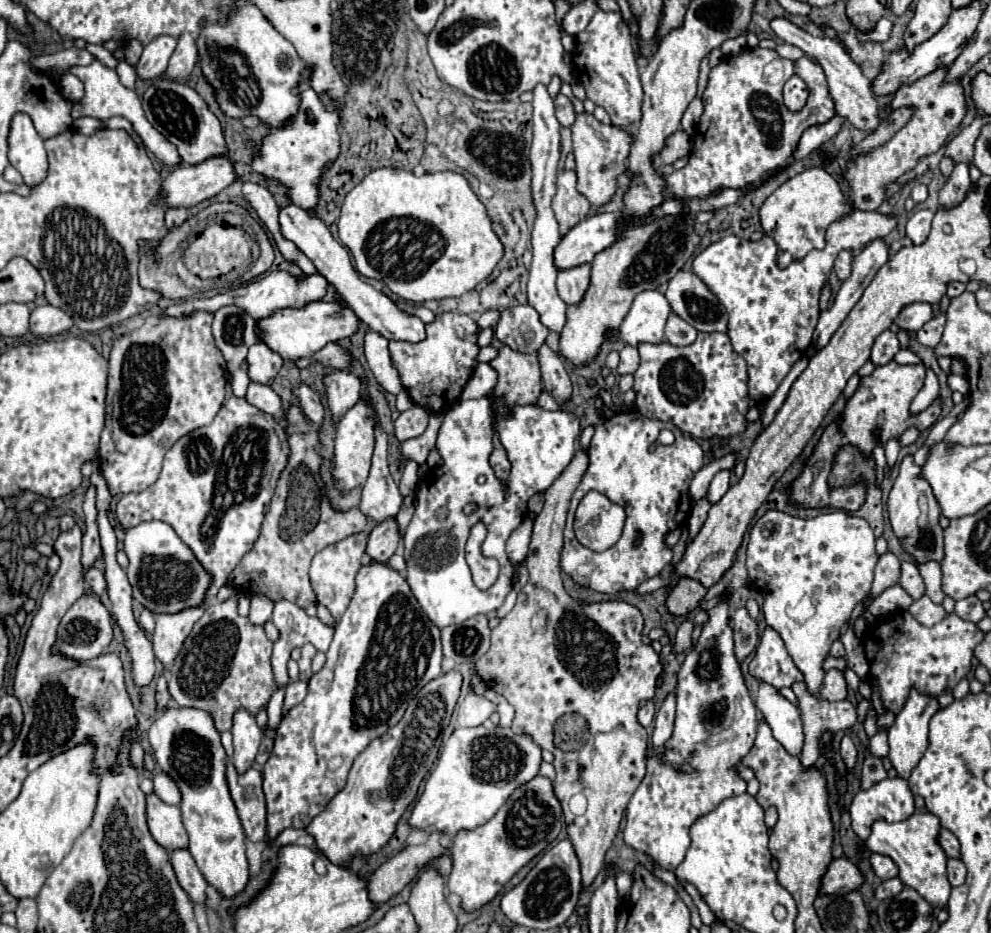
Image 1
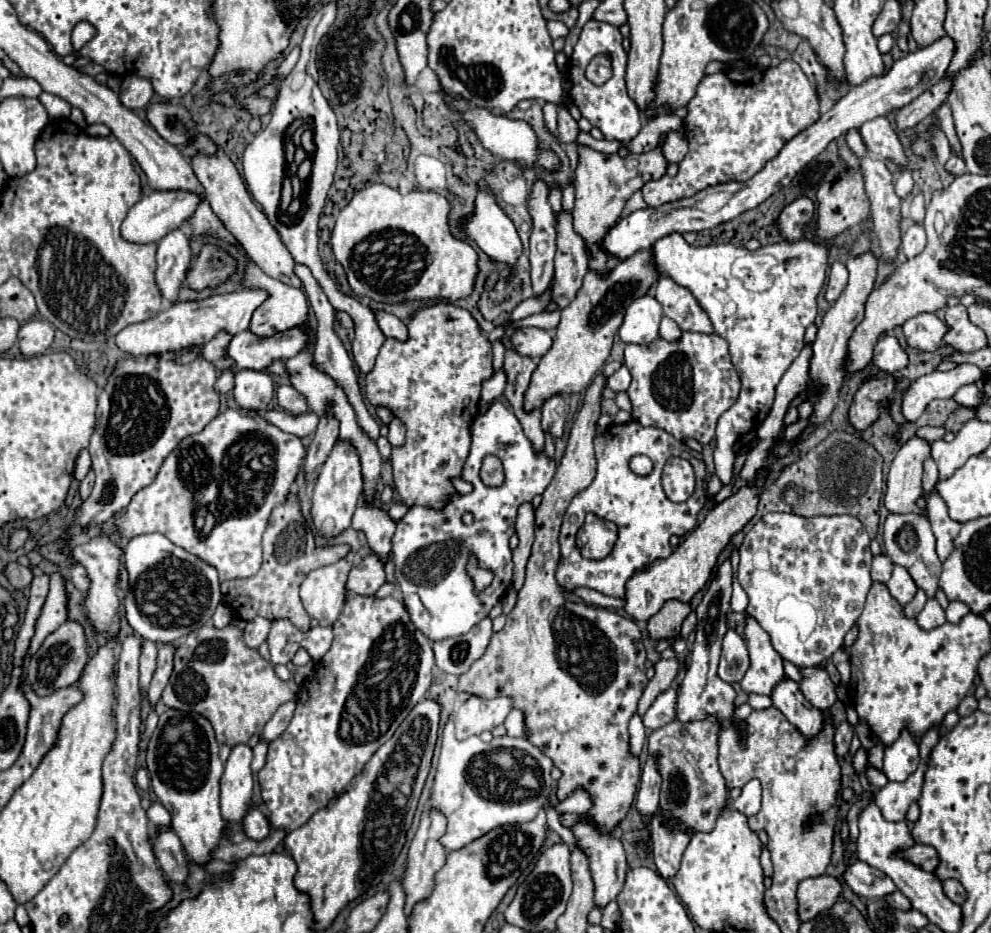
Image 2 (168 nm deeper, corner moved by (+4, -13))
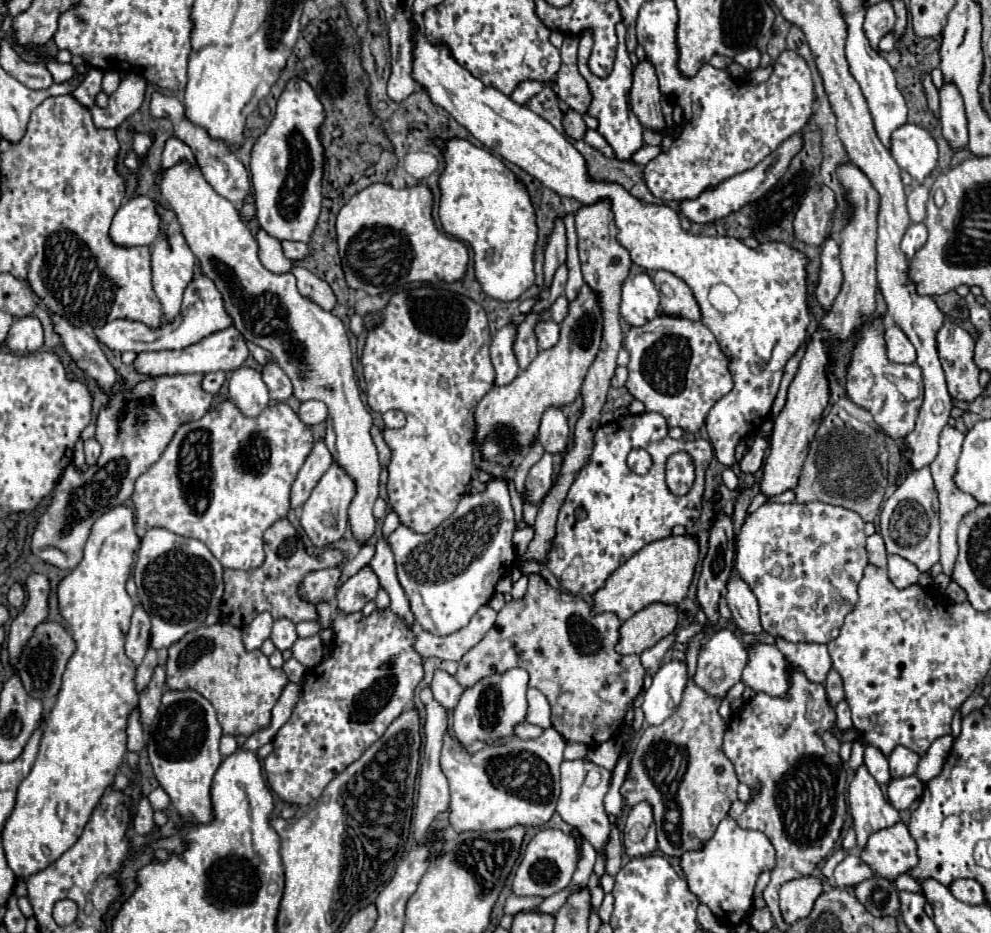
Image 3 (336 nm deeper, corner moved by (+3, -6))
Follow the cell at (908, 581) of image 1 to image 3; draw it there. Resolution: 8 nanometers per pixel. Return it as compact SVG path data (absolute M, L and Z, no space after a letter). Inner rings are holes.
M888 555L888 577L898 589L904 589L918 581L920 571L916 565L910 565L910 561L906 561L904 557Z

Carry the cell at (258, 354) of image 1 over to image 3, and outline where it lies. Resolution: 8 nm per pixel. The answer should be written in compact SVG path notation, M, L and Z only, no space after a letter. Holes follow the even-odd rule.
M238 367L230 377L230 401L242 409L246 417L258 417L268 407L268 389L262 381L260 371Z

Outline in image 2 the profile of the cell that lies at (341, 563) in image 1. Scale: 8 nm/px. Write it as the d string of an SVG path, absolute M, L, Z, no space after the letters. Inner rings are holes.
M353 552L337 564L317 568L307 574L301 584L301 600L307 614L319 620L321 626L333 626L345 604L345 580L353 566Z

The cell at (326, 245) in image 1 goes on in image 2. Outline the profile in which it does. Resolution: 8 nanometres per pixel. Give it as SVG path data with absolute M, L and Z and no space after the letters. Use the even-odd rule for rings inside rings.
M373 310L373 312L377 316L377 324L379 324L385 338L395 338L395 340L407 340L409 338L403 320L399 320L397 316L387 314L383 310Z

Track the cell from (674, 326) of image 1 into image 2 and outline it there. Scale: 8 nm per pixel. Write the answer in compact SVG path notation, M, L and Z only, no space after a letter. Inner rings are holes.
M663 316L663 320L661 320L661 328L659 328L659 336L661 336L663 340L673 342L673 340L679 340L681 334L683 334L683 332L679 330L679 326L677 326L671 318Z

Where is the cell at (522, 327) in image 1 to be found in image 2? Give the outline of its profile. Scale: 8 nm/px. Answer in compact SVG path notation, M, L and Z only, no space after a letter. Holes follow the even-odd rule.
M519 328L509 336L511 348L529 358L541 358L551 348L551 336L543 328Z

